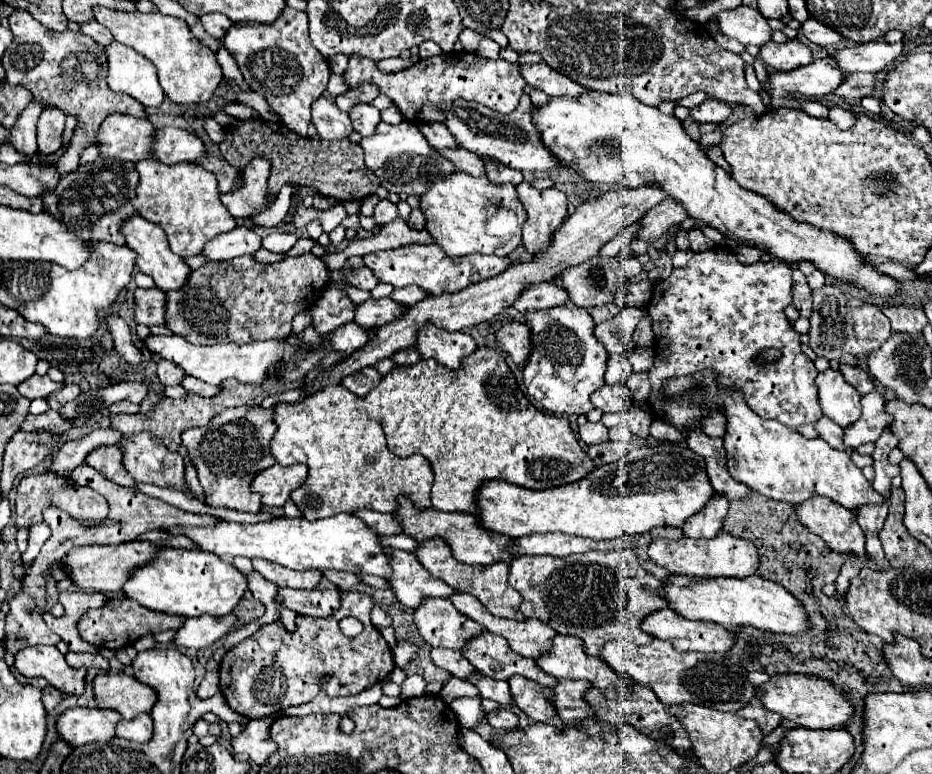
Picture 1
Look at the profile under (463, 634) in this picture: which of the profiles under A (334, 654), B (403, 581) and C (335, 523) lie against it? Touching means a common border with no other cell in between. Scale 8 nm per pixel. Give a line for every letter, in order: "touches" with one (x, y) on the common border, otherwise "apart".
A: apart
B: touches (432, 597)
C: apart

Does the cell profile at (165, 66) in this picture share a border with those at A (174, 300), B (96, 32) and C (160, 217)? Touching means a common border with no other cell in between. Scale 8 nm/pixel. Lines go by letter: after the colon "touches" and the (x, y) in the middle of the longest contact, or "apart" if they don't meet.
A: apart
B: touches (104, 27)
C: apart

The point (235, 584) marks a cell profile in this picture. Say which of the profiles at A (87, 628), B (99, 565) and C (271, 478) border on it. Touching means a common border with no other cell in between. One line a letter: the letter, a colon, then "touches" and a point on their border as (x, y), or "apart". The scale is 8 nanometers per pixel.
A: touches (154, 609)
B: touches (137, 567)
C: apart

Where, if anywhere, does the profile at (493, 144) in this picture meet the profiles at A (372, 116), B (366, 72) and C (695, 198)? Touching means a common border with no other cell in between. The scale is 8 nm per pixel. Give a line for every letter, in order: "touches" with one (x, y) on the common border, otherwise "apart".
A: apart
B: touches (478, 103)
C: touches (540, 138)

